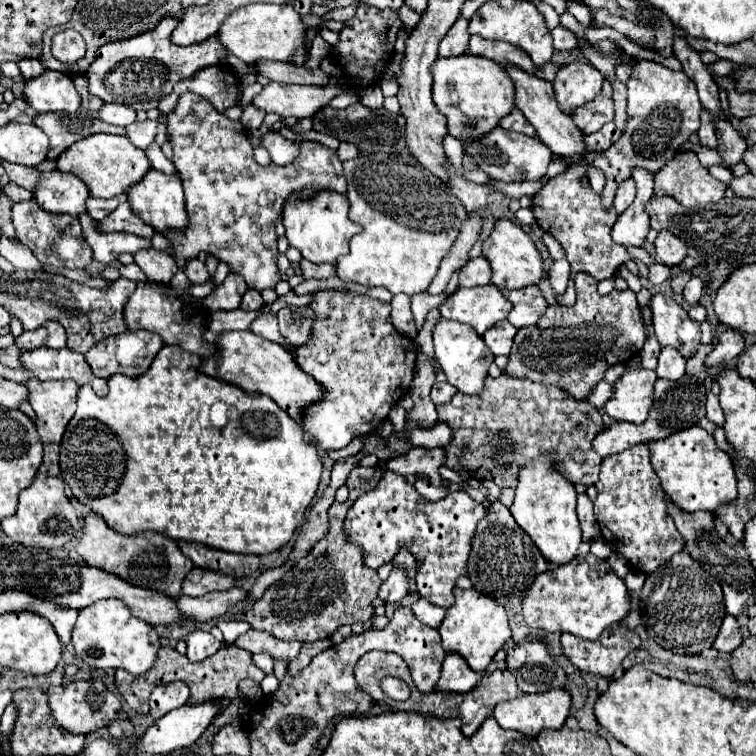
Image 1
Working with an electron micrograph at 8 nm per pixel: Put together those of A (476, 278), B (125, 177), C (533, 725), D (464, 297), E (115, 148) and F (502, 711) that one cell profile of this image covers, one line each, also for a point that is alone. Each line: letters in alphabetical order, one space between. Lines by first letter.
A
B E
C F
D

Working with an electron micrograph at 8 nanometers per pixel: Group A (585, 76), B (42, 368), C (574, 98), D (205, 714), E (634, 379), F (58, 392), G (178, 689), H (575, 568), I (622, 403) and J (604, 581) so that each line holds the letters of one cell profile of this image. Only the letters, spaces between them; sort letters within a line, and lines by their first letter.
A C
B
D
E I
F
G
H J

